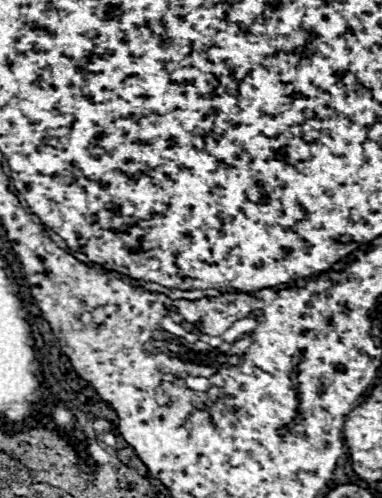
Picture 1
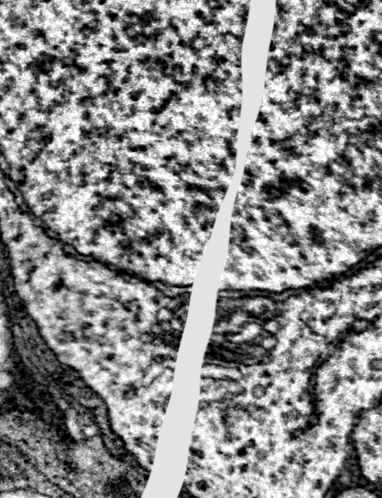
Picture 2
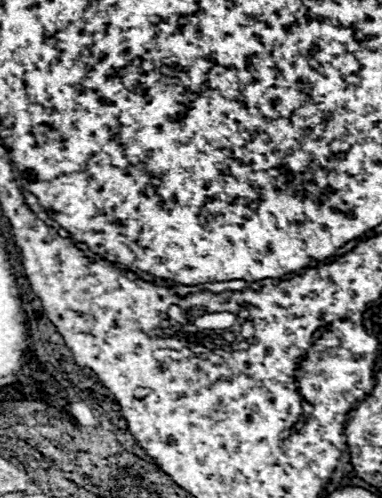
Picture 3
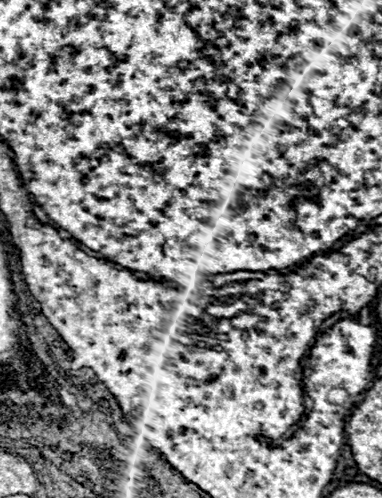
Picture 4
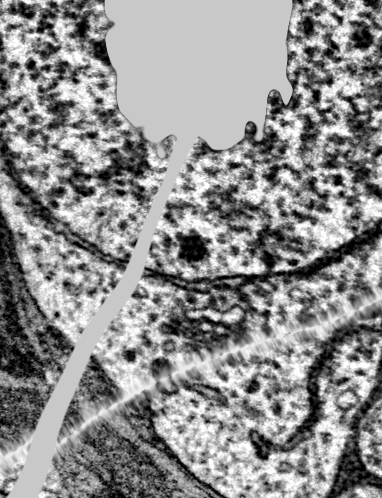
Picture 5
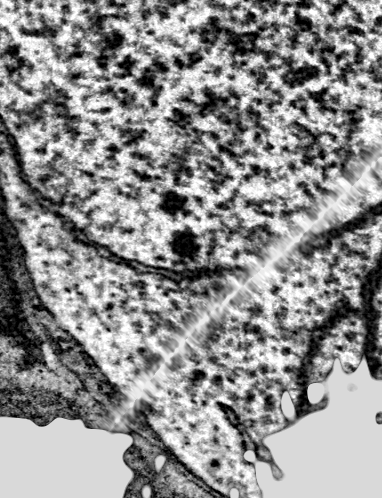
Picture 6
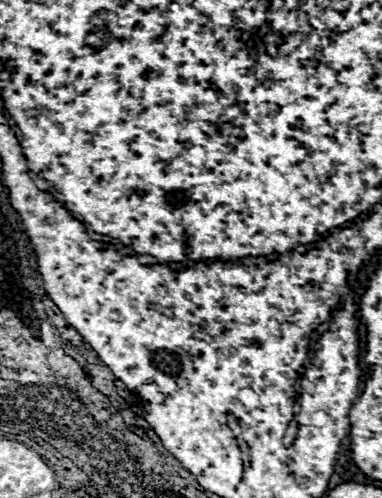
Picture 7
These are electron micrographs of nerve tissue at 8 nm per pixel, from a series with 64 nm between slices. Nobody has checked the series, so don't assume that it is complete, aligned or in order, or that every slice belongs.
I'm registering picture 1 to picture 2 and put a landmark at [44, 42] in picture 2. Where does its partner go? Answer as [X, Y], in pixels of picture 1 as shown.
[55, 45]

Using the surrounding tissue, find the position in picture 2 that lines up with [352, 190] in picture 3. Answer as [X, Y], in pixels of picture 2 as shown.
[366, 194]

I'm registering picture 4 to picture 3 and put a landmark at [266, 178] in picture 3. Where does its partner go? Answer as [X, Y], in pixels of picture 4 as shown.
[268, 174]

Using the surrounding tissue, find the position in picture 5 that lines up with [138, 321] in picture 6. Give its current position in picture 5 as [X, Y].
[147, 323]

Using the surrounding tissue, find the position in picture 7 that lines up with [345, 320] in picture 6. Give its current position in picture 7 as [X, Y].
[341, 324]

